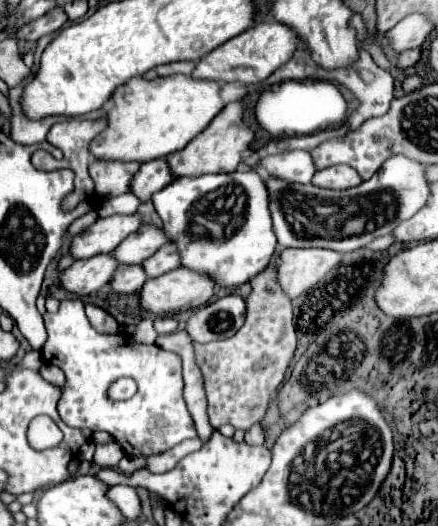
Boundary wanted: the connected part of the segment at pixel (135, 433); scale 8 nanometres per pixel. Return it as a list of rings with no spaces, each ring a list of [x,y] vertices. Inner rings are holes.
[[[63,299],[57,313],[45,313],[45,327],[47,327],[47,335],[49,335],[49,337],[47,337],[45,347],[41,349],[41,355],[43,355],[43,361],[45,361],[45,363],[57,365],[57,367],[65,373],[65,379],[67,379],[67,381],[65,381],[65,385],[63,385],[63,395],[61,395],[61,399],[59,399],[59,415],[61,415],[61,419],[63,419],[69,427],[87,427],[87,429],[91,429],[91,431],[107,431],[109,435],[115,437],[115,441],[121,445],[121,449],[123,449],[127,455],[157,455],[157,453],[161,453],[161,451],[167,451],[169,447],[175,447],[177,443],[181,443],[181,441],[185,441],[185,439],[195,439],[195,437],[197,437],[195,423],[193,423],[193,419],[191,419],[191,415],[189,415],[189,411],[187,411],[185,399],[183,399],[181,357],[179,357],[177,353],[163,351],[163,349],[157,347],[157,345],[137,343],[131,335],[127,335],[127,333],[123,333],[123,331],[119,331],[119,333],[115,333],[115,335],[111,335],[111,333],[97,333],[97,331],[93,329],[93,325],[89,323],[87,315],[85,315],[83,301],[81,301],[81,299]],[[121,377],[131,377],[131,379],[135,379],[135,383],[137,383],[137,393],[135,393],[131,399],[127,399],[127,401],[113,401],[113,399],[109,399],[107,393],[109,393],[109,387],[113,385],[113,381],[117,381],[117,379],[121,379]]]

